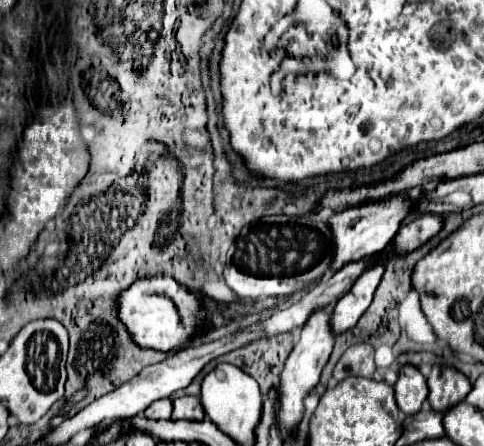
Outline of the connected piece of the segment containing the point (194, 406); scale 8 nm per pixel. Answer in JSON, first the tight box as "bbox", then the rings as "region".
{"bbox":[172,396,206,420],"region":[[[196,396],[176,398],[172,418],[176,418],[176,420],[204,420],[206,414],[204,414],[200,398],[196,398]]]}

